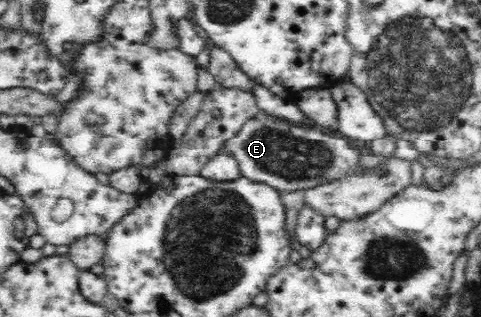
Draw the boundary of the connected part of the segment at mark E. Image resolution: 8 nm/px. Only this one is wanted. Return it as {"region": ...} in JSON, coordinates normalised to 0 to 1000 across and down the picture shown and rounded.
{"region":[[[574,366],[516,372],[491,426],[462,451],[459,476],[491,502],[503,558],[561,584],[578,606],[640,599],[694,565],[763,549],[763,530],[753,521],[753,483],[728,464],[715,429],[690,432],[657,394],[624,401]]]}

